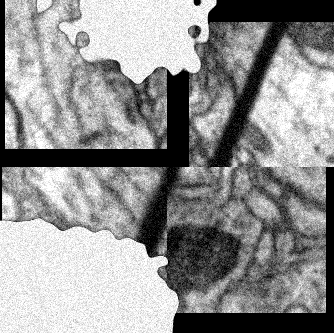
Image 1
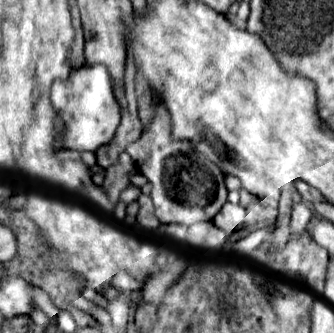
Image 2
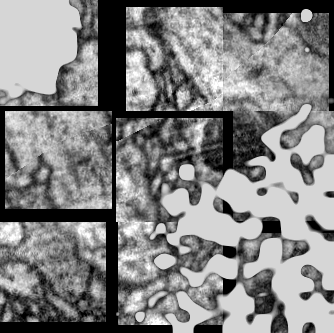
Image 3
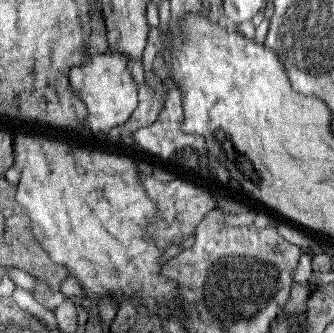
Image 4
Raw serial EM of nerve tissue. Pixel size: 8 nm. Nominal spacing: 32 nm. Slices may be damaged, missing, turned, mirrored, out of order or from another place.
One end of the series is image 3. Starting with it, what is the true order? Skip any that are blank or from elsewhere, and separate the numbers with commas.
3, 2, 1, 4

